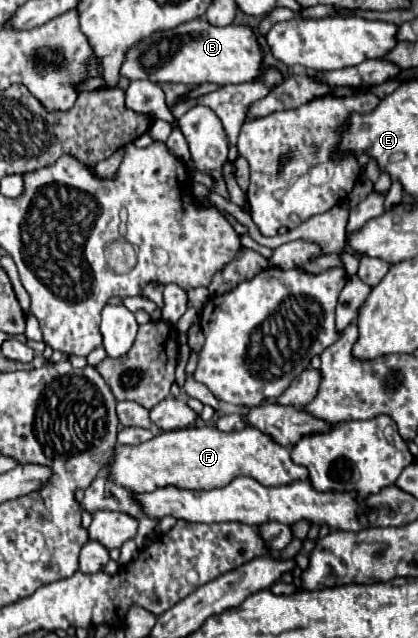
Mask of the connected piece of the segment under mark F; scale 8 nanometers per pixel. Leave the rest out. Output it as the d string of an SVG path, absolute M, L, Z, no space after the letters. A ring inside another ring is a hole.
M202 426L160 432L138 446L120 446L114 454L110 480L128 490L150 492L166 484L188 490L210 490L226 486L238 476L252 476L264 486L276 486L292 484L292 480L306 480L308 470L292 460L286 446L276 444L258 428L246 426L240 432L220 432L216 426Z

